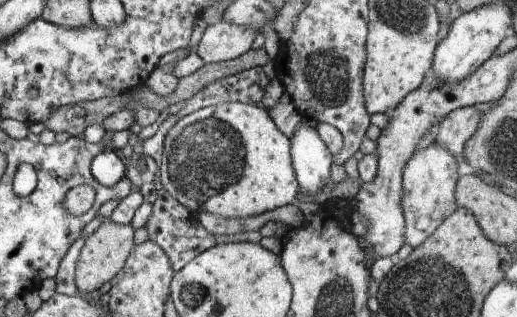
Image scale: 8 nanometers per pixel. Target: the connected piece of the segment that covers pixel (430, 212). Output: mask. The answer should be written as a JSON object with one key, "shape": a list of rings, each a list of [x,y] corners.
{"shape":[[[433,143],[416,152],[403,171],[402,209],[405,217],[405,244],[412,249],[420,247],[458,205],[455,199],[458,181],[458,161],[446,147]]]}

